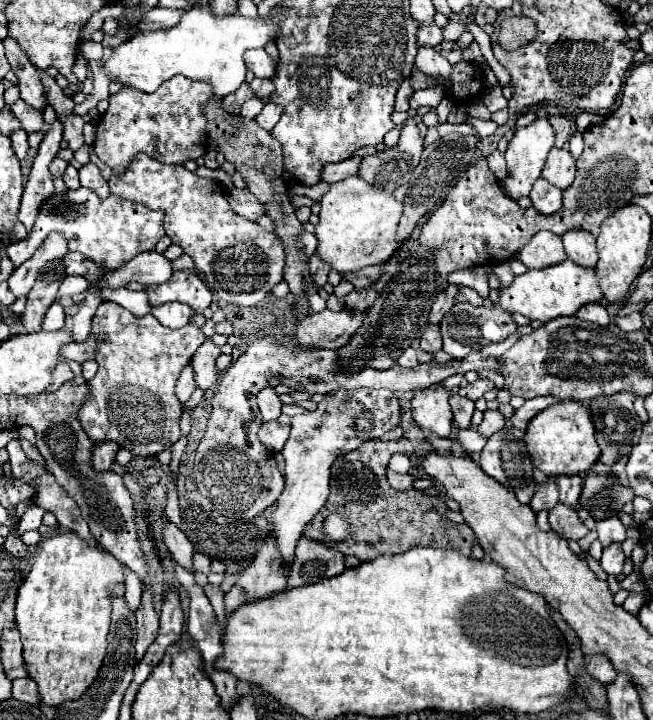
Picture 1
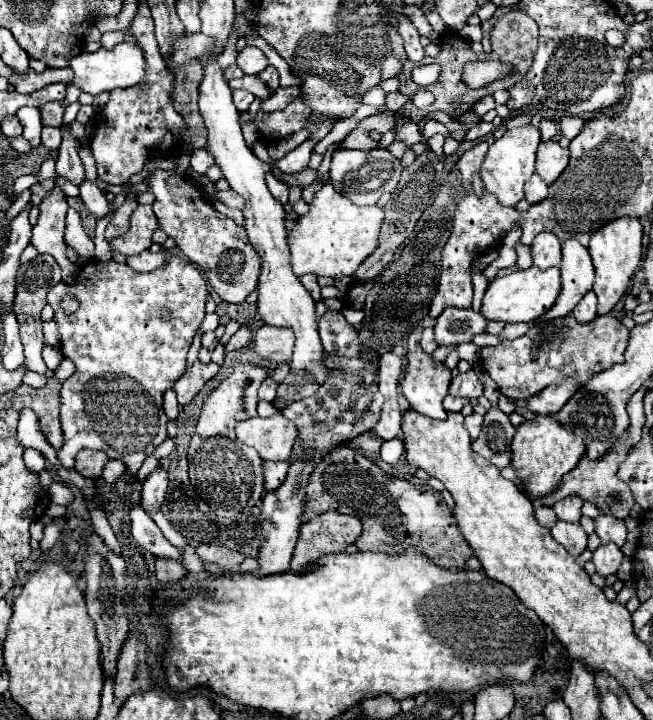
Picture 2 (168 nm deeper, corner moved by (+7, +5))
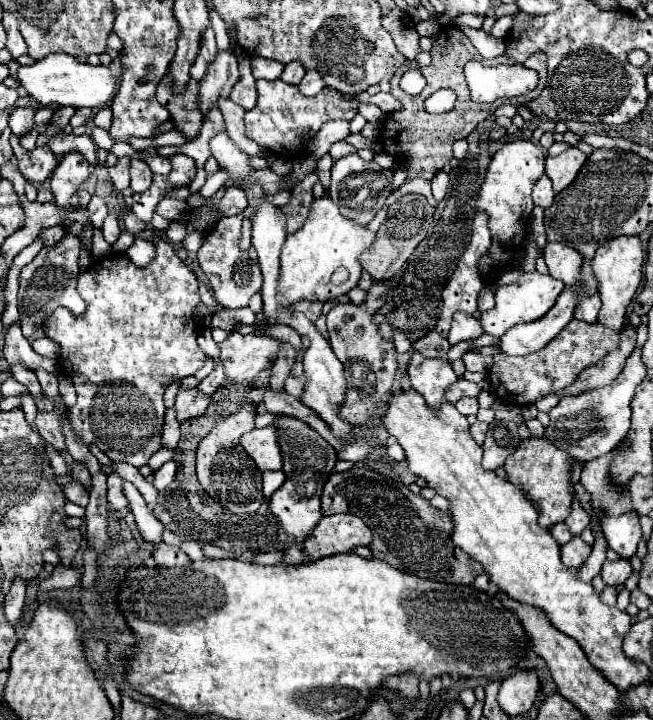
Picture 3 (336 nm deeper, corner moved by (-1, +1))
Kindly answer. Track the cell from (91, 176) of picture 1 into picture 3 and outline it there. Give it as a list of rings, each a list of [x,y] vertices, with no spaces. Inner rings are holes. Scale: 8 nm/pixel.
[[[108,215],[108,217],[104,219],[102,231],[104,231],[104,239],[106,239],[110,245],[114,245],[114,243],[118,241],[120,229],[118,229],[118,219],[116,219],[116,215]]]

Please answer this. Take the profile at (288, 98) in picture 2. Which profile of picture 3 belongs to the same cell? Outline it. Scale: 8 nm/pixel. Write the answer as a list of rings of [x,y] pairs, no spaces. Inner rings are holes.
[[[306,71],[304,79],[300,81],[298,87],[300,87],[300,91],[304,95],[316,95],[324,87],[324,79],[322,79],[322,75],[318,71]]]

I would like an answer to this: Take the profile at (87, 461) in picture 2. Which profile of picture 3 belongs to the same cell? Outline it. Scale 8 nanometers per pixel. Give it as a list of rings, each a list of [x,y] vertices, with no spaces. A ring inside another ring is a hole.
[[[72,463],[72,477],[76,481],[80,481],[86,489],[90,489],[90,473],[86,471],[86,467],[82,467],[82,463]]]

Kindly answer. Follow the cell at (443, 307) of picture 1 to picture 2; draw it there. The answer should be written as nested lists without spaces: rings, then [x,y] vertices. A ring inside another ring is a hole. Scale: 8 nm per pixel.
[[[426,317],[418,323],[418,327],[410,333],[408,337],[408,353],[406,353],[406,373],[404,373],[404,379],[400,381],[400,387],[402,387],[402,395],[408,399],[410,403],[410,409],[414,409],[416,413],[422,413],[426,417],[432,417],[432,419],[446,419],[448,413],[444,411],[442,407],[442,401],[444,397],[448,395],[448,385],[450,385],[450,371],[444,367],[444,363],[436,363],[432,361],[432,357],[428,353],[422,351],[420,347],[420,335],[426,327],[432,325],[432,317]]]

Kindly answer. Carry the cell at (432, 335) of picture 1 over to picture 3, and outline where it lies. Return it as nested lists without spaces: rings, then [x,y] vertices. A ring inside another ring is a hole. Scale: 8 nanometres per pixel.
[[[430,331],[422,339],[414,341],[412,343],[412,349],[418,351],[418,353],[422,353],[424,357],[440,357],[440,359],[446,359],[446,353],[450,349],[450,343],[448,343],[448,339],[440,337],[436,331]]]

